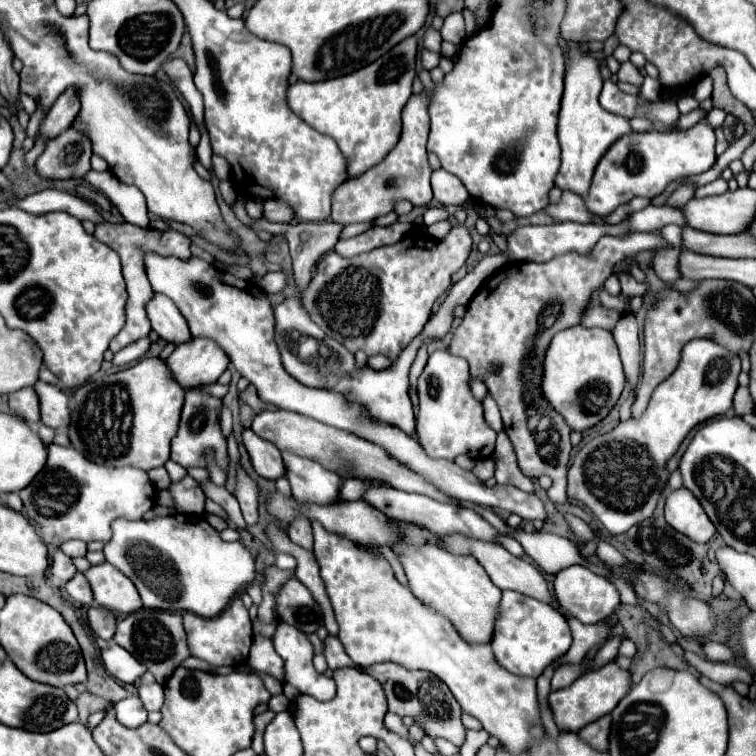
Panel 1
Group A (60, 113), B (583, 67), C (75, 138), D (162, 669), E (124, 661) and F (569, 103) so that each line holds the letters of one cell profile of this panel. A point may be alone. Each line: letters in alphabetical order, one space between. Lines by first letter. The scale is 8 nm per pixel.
A
B F
C
D
E

